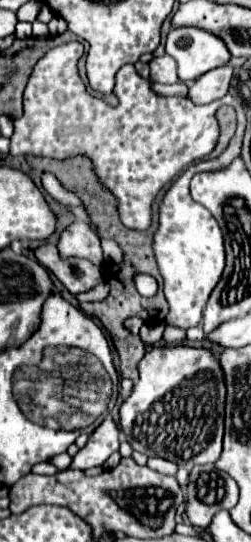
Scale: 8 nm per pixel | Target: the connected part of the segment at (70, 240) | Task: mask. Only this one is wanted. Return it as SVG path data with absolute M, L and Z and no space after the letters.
M74 207L73 214L75 220L59 238L59 252L63 258L79 256L91 261L95 265L101 265L104 262L101 242L98 236L91 228L79 218L81 216L81 207Z

